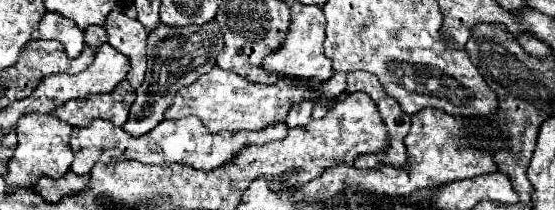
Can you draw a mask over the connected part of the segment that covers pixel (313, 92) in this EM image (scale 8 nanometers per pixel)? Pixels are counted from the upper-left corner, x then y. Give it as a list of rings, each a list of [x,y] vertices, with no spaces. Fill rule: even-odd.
[[[217,65],[207,73],[201,75],[191,87],[183,87],[179,95],[175,95],[173,105],[167,109],[165,119],[179,119],[185,115],[197,115],[209,131],[223,131],[223,129],[263,129],[275,121],[283,121],[287,111],[295,103],[315,101],[315,97],[335,99],[347,87],[347,73],[335,73],[331,79],[317,83],[313,87],[305,79],[295,77],[281,77],[273,85],[259,85],[247,79],[241,79],[233,71],[223,71]]]

